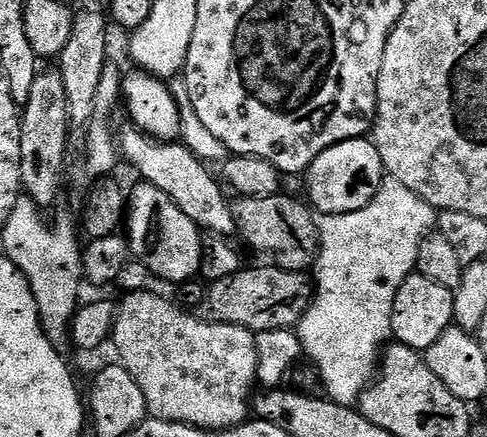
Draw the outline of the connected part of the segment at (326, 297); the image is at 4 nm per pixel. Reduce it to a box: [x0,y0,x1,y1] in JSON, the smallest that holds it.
[301,188,436,405]

